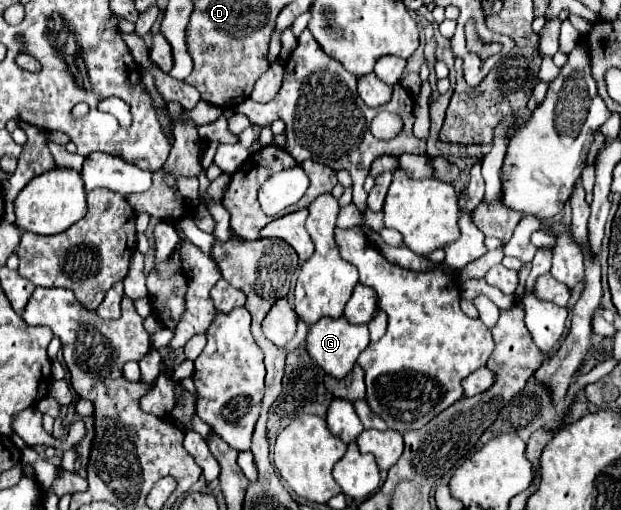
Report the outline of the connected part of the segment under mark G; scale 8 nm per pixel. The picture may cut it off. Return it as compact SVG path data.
M343 316L339 320L329 320L329 318L321 318L317 320L317 324L309 326L307 332L307 340L305 340L305 348L309 352L309 356L331 376L335 378L343 378L355 364L357 356L367 348L369 344L369 330L363 324L349 324Z

